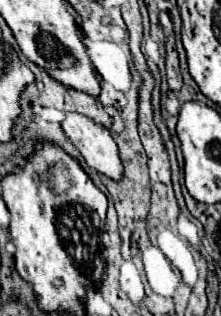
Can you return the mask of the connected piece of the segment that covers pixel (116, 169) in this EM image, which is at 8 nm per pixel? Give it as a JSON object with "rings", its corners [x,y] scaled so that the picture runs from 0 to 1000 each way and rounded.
{"rings":[[[303,358],[276,402],[330,459],[367,478],[403,528],[439,535],[457,554],[511,573],[548,573],[557,516],[538,497],[538,465],[484,402],[367,358]]]}

